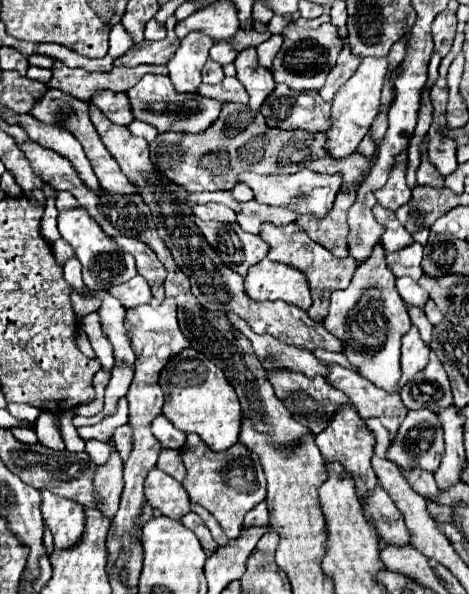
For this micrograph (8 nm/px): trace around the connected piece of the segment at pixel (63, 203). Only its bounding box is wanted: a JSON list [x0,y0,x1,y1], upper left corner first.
[56,191,76,211]

